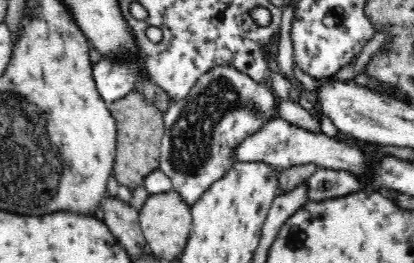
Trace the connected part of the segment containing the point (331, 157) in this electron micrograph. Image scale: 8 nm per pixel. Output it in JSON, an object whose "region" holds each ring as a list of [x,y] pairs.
{"region":[[[281,118],[269,120],[262,124],[258,130],[246,136],[240,144],[234,146],[234,160],[266,162],[276,168],[290,168],[299,164],[315,164],[317,167],[332,170],[349,170],[358,176],[364,176],[364,153],[362,148],[366,144],[353,144],[352,142],[335,141],[332,137],[321,132],[312,132],[305,128],[290,124]]]}

